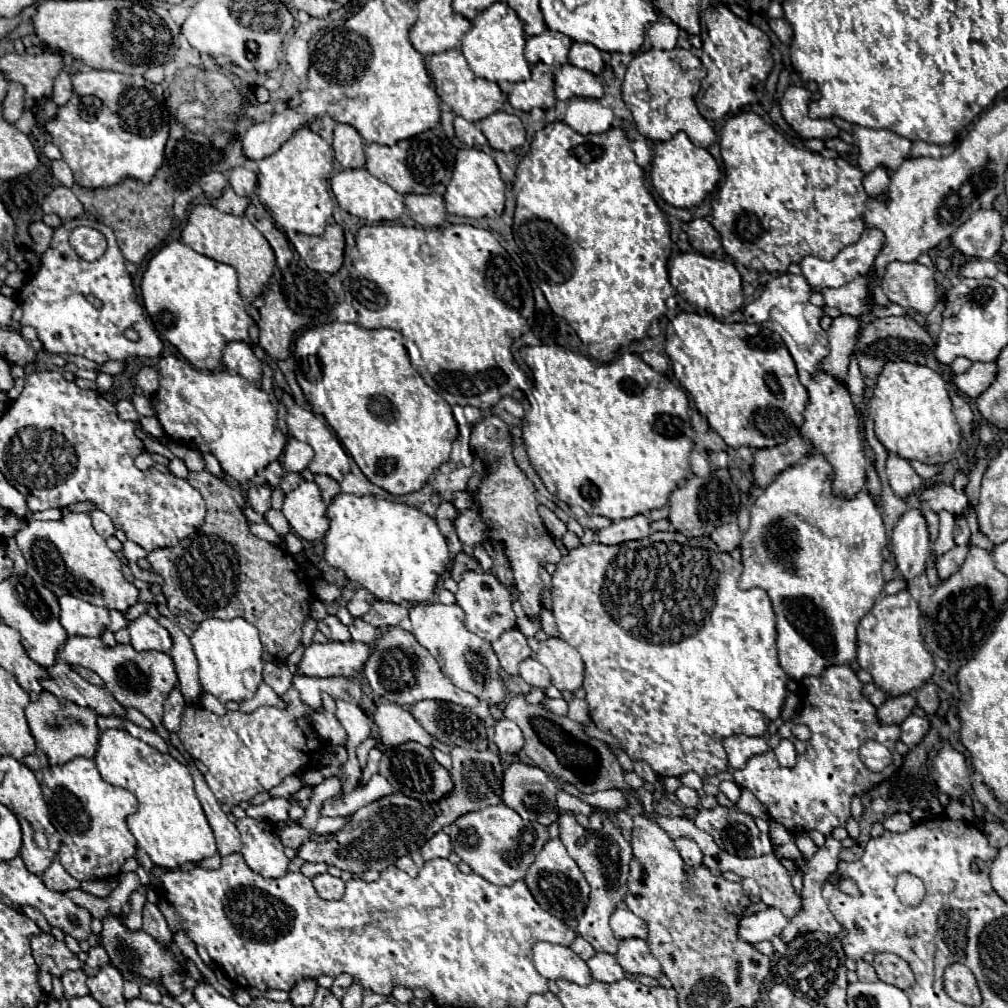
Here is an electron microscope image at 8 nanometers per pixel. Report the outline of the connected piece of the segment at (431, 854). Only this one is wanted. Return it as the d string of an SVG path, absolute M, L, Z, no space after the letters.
M441 830L437 832L431 840L427 840L421 848L421 854L425 860L433 860L433 858L447 858L451 854L451 840L449 836Z

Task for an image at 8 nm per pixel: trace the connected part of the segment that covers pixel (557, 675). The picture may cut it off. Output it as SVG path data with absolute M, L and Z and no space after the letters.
M547 638L539 646L541 648L535 658L551 672L553 686L571 692L581 688L585 672L581 654L561 638Z

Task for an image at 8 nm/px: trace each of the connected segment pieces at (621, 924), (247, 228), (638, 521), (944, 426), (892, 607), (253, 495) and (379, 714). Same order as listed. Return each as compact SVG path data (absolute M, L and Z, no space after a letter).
M619 906L611 916L611 928L617 938L647 938L647 924L629 908Z
M197 204L189 214L189 222L183 228L181 240L195 252L233 266L237 270L241 298L247 304L247 308L253 308L253 302L263 294L275 270L275 254L265 236L245 216L219 212L211 204Z
M647 514L625 518L619 522L611 522L611 526L597 532L597 540L601 544L621 544L627 540L639 540L651 534L651 520Z
M887 362L877 378L877 386L869 402L875 436L887 452L931 466L949 462L959 448L961 428L951 408L951 398L941 374L911 362Z
M907 592L881 596L873 610L861 620L859 630L857 662L863 670L873 676L873 682L883 688L889 696L909 694L921 688L935 672L933 658L925 650L921 638L921 610L917 600Z
M255 486L255 488L249 488L247 490L247 502L249 506L265 516L265 512L271 508L271 488L269 486Z
M379 704L373 712L373 722L379 726L379 738L385 746L397 746L405 742L419 742L427 748L433 746L433 736L421 728L409 710L397 704Z

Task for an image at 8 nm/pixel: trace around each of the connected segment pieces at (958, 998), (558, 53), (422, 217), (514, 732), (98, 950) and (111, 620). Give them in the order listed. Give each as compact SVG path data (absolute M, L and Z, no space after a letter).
M951 964L949 968L945 968L943 988L955 1002L961 1002L965 1006L981 1004L977 978L973 976L973 972L969 972L969 968L965 968L965 964Z
M545 30L541 36L531 36L525 46L525 58L529 64L543 62L549 66L567 64L567 54L573 40L561 32Z
M407 194L405 208L411 218L425 228L437 228L447 220L445 202L439 194Z
M499 720L495 726L495 738L499 752L503 754L517 754L523 748L523 732L513 720Z
M101 946L91 948L91 950L89 950L87 964L89 964L89 966L93 966L93 968L95 968L95 966L105 966L105 964L109 964L109 956L107 956L105 948L101 948Z
M61 596L61 624L69 636L101 636L103 630L117 632L129 626L123 612L107 610L75 596Z

